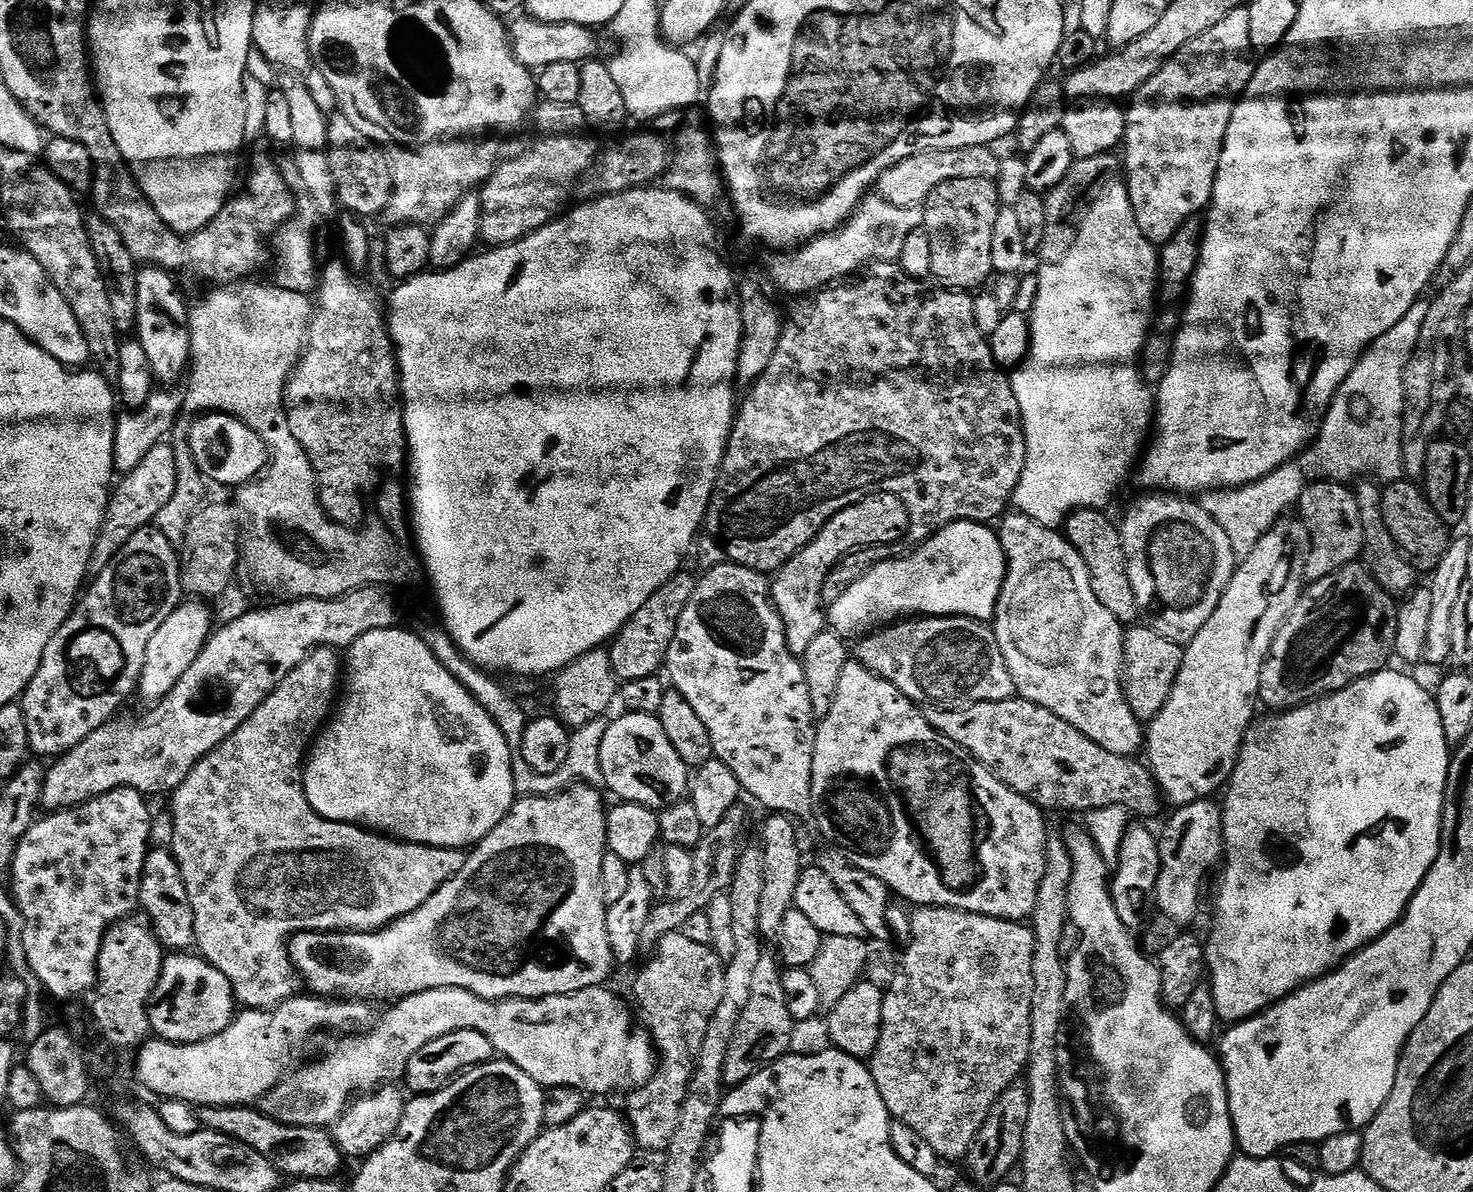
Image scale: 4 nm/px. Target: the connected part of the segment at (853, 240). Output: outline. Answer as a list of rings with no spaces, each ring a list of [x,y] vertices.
[[[872,194],[860,201],[860,207],[835,232],[826,232],[823,236],[816,236],[809,240],[807,244],[801,244],[783,254],[773,255],[776,257],[766,265],[766,271],[771,277],[772,285],[776,288],[777,293],[784,295],[785,292],[788,296],[804,298],[809,294],[819,292],[825,286],[835,285],[837,282],[851,277],[848,276],[851,272],[859,273],[865,266],[877,260],[899,261],[906,238],[910,238],[910,234],[914,234],[914,230],[921,228],[923,222],[923,207],[894,206],[890,202],[886,202],[884,197]]]

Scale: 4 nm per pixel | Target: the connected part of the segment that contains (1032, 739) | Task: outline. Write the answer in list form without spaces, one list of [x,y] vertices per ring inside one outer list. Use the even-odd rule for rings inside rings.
[[[1013,698],[1002,702],[978,702],[965,708],[934,708],[923,709],[924,717],[950,742],[958,742],[962,750],[969,752],[974,759],[989,768],[1004,785],[1027,800],[1034,801],[1042,810],[1062,808],[1066,812],[1087,814],[1093,808],[1109,808],[1118,806],[1128,809],[1129,813],[1140,816],[1156,816],[1162,805],[1162,793],[1159,784],[1152,777],[1147,763],[1139,759],[1110,754],[1110,750],[1102,750],[1082,730],[1074,730],[1070,722],[1062,722],[1058,714],[1046,710],[1029,700]]]

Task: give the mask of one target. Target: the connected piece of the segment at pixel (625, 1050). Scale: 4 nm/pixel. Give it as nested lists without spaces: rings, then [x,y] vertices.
[[[608,986],[598,988],[587,988],[581,992],[577,992],[574,996],[547,996],[541,1000],[487,1000],[486,998],[478,998],[478,994],[470,994],[470,990],[462,990],[461,988],[439,988],[438,990],[426,990],[419,992],[413,996],[405,996],[397,999],[391,1005],[392,1008],[384,1017],[377,1019],[372,1027],[367,1029],[363,1034],[348,1034],[343,1037],[344,1040],[337,1046],[333,1052],[325,1054],[321,1060],[316,1060],[313,1064],[308,1064],[305,1068],[297,1067],[295,1071],[284,1077],[284,1081],[274,1090],[270,1090],[264,1095],[264,1099],[259,1101],[258,1107],[261,1112],[264,1112],[270,1118],[274,1118],[283,1124],[290,1126],[310,1126],[311,1128],[327,1128],[331,1129],[336,1121],[353,1099],[361,1094],[367,1094],[383,1085],[393,1082],[403,1081],[404,1072],[408,1068],[410,1058],[414,1058],[414,1054],[418,1054],[418,1050],[422,1050],[422,1046],[426,1046],[426,1042],[434,1042],[434,1038],[442,1038],[442,1034],[454,1034],[454,1030],[478,1030],[478,1034],[486,1034],[486,1038],[490,1038],[490,1042],[494,1046],[494,1050],[503,1059],[509,1060],[514,1066],[518,1066],[518,1070],[526,1070],[526,1074],[530,1074],[530,1078],[534,1078],[534,1082],[538,1082],[540,1087],[547,1090],[557,1088],[558,1086],[570,1086],[577,1088],[580,1092],[600,1096],[603,1092],[612,1092],[615,1088],[620,1088],[629,1080],[629,1085],[639,1086],[645,1084],[656,1072],[658,1063],[658,1052],[654,1047],[651,1036],[643,1027],[635,1026],[632,1028],[632,1020],[634,1024],[634,1012],[631,1007],[627,1008],[614,993],[608,989]]]

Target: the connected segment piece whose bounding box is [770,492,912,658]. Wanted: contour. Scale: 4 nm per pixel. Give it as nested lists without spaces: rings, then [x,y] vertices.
[[[875,492],[834,514],[826,526],[812,539],[806,547],[798,550],[788,559],[779,570],[771,577],[770,591],[772,593],[772,605],[776,607],[776,612],[782,618],[782,626],[786,634],[786,646],[795,656],[804,657],[813,639],[822,634],[828,628],[828,613],[824,603],[824,579],[839,565],[839,560],[847,558],[851,552],[856,552],[859,548],[876,548],[879,544],[896,544],[903,536],[909,535],[912,527],[912,519],[908,516],[908,507],[892,492]]]

